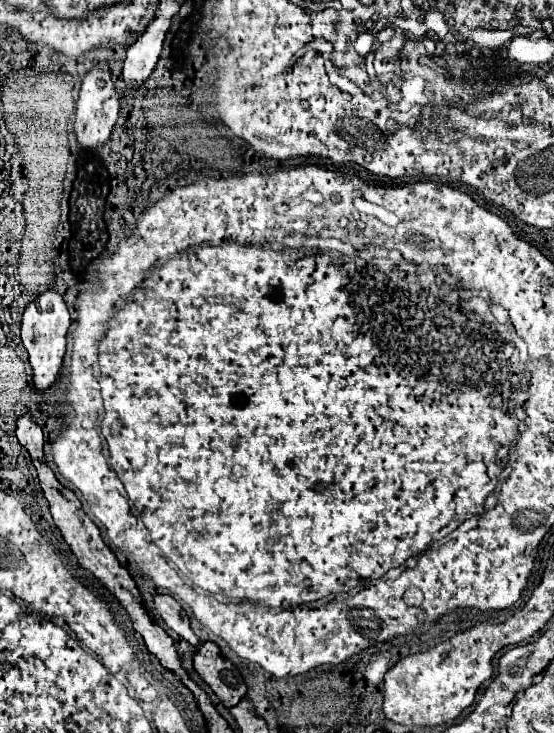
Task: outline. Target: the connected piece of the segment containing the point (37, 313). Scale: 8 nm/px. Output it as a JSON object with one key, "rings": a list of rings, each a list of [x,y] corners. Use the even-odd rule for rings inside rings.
{"rings":[[[44,292],[36,300],[32,300],[22,316],[22,344],[28,350],[30,364],[32,364],[32,384],[36,394],[44,396],[50,386],[56,384],[62,368],[62,358],[66,350],[66,332],[70,328],[70,312],[66,310],[66,304],[60,294],[56,292]]]}

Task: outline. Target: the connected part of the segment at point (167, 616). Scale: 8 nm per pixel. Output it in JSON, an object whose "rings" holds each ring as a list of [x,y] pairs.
{"rings":[[[156,594],[154,596],[154,606],[160,614],[160,618],[182,638],[186,638],[192,646],[198,646],[200,640],[194,636],[194,632],[190,630],[190,622],[188,622],[188,614],[184,612],[184,608],[180,606],[178,600],[174,600],[168,594]]]}

